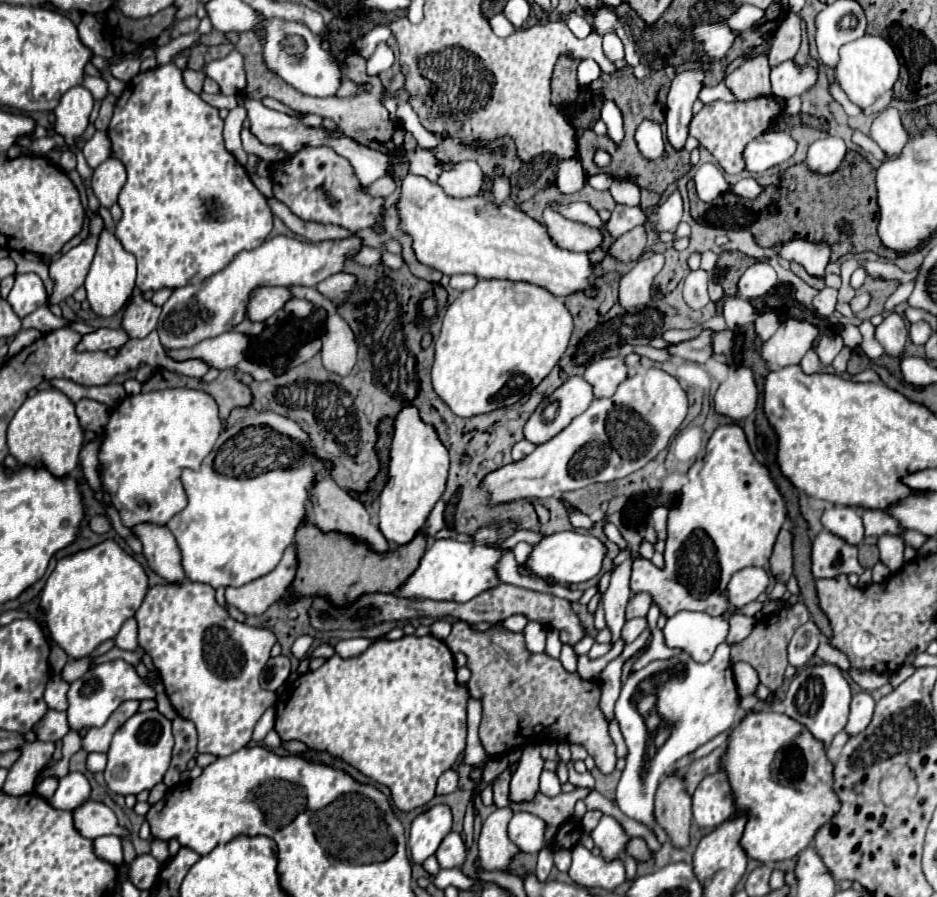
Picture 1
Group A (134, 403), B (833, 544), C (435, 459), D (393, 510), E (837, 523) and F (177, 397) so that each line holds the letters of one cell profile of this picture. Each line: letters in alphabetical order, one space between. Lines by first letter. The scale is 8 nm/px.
A F
B
C D
E

